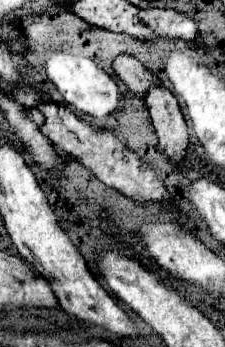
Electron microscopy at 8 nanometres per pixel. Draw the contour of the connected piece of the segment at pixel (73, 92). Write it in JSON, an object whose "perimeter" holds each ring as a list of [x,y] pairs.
{"perimeter":[[[68,50],[54,52],[54,54],[50,54],[50,58],[46,62],[46,74],[54,82],[58,92],[64,96],[64,100],[72,108],[76,108],[84,114],[88,114],[92,118],[104,118],[118,110],[118,102],[120,102],[118,86],[102,68],[98,68],[94,64],[92,58],[82,58]]]}

